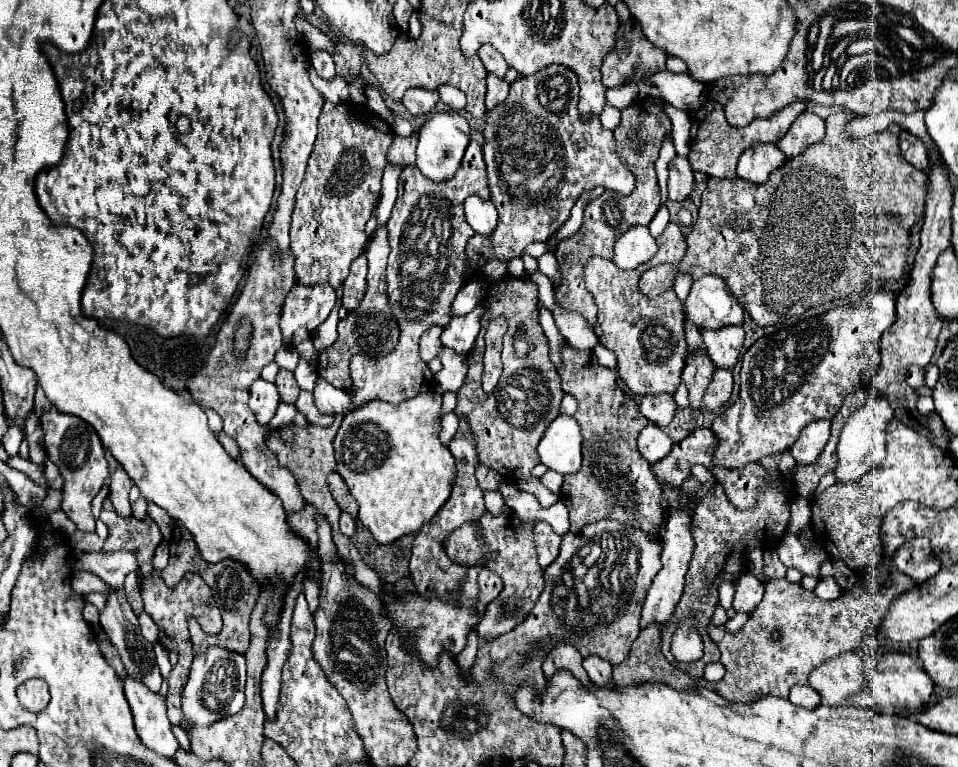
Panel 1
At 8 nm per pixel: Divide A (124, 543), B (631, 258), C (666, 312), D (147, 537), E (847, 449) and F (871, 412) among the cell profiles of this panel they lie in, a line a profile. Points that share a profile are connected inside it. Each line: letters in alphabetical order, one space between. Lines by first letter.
A D
B
C
E F

